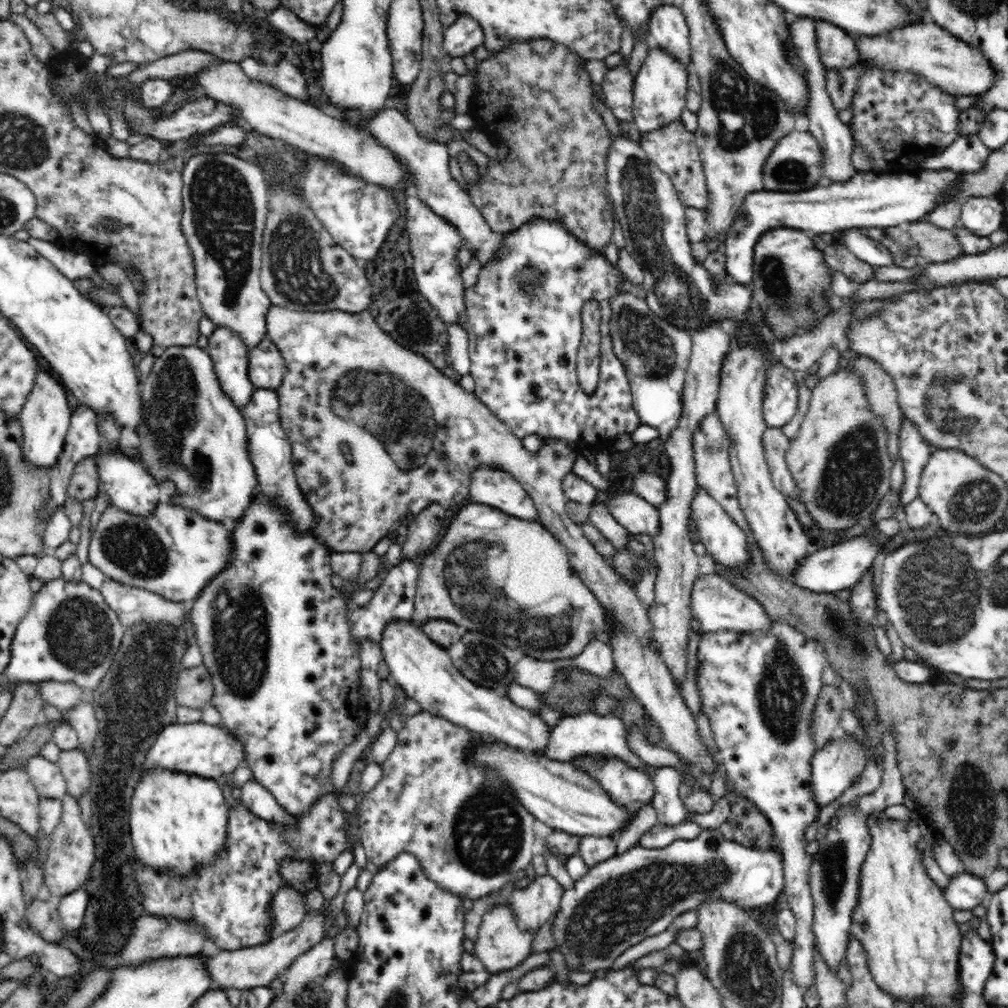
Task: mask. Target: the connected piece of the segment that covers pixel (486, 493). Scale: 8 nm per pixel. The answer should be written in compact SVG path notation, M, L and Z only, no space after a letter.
M481 467L470 478L469 495L474 503L497 508L516 519L538 520L534 501L512 475L499 469Z

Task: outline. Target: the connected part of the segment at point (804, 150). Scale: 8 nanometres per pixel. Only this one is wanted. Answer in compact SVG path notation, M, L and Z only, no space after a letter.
M793 130L779 138L763 168L763 185L766 191L800 192L812 190L821 184L823 152L810 131Z

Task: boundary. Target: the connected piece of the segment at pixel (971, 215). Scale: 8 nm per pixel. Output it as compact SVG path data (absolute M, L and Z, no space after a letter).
M972 197L961 206L964 229L978 236L989 236L996 232L1005 218L1005 206L1001 197Z

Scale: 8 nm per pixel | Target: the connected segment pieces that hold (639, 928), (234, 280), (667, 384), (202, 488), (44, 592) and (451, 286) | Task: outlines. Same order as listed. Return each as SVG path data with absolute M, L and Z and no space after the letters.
M702 828L702 832L695 839L677 839L667 847L661 849L646 849L637 844L635 847L629 848L622 854L610 857L590 867L588 872L581 879L574 881L572 887L564 889L559 909L551 920L552 937L554 937L554 943L556 943L553 949L562 952L565 966L571 972L604 972L610 969L611 965L614 965L614 962L618 959L618 956L621 956L628 948L631 948L634 944L640 944L640 942L646 940L646 938L654 937L657 936L657 934L665 932L669 924L672 923L677 916L680 916L682 913L695 912L696 908L700 908L700 904L704 904L704 900L712 900L712 898L717 898L717 900L731 900L734 904L738 904L740 908L757 913L757 909L760 908L760 906L773 903L777 899L780 891L784 889L784 884L782 853L777 852L777 850L772 850L771 848L750 848L743 844L738 844L734 840L731 841L726 839L719 829L712 830L711 828Z
M202 153L191 157L183 165L182 201L184 212L180 228L192 252L196 275L197 297L205 314L215 326L231 328L239 334L248 349L266 337L266 314L271 300L260 282L263 260L262 236L268 210L268 186L260 167L231 153Z
M620 291L614 298L610 298L612 318L610 322L610 338L613 352L623 364L631 386L632 405L636 409L641 424L649 424L659 431L661 441L670 436L674 428L678 428L678 420L682 416L682 392L685 376L691 357L691 333L660 318L652 312L647 301L630 292Z
M196 345L168 346L160 356L155 357L153 367L148 377L143 382L140 382L140 389L143 404L143 421L137 426L137 436L140 440L140 448L138 448L140 454L138 454L137 462L140 463L144 469L148 470L148 473L150 473L150 476L154 477L156 483L160 484L166 481L174 482L176 494L170 498L172 504L177 504L188 510L194 510L194 512L199 513L200 516L208 520L224 523L226 525L228 525L230 521L236 524L236 521L240 521L244 517L248 504L254 501L255 497L259 494L259 483L256 470L252 465L249 454L247 426L242 410L226 396L226 393L220 386L211 356L204 348L202 349Z
M62 577L46 581L16 628L10 660L2 676L18 684L71 682L92 692L112 666L125 629L99 590L86 582L67 582Z
M407 193L404 202L407 206L406 226L410 238L410 253L414 259L412 270L418 290L436 308L436 312L446 324L458 323L463 326L467 319L465 289L462 269L456 257L460 249L467 248L467 245L464 244L464 239L460 238L456 227L430 210L428 204L421 201L418 194Z

